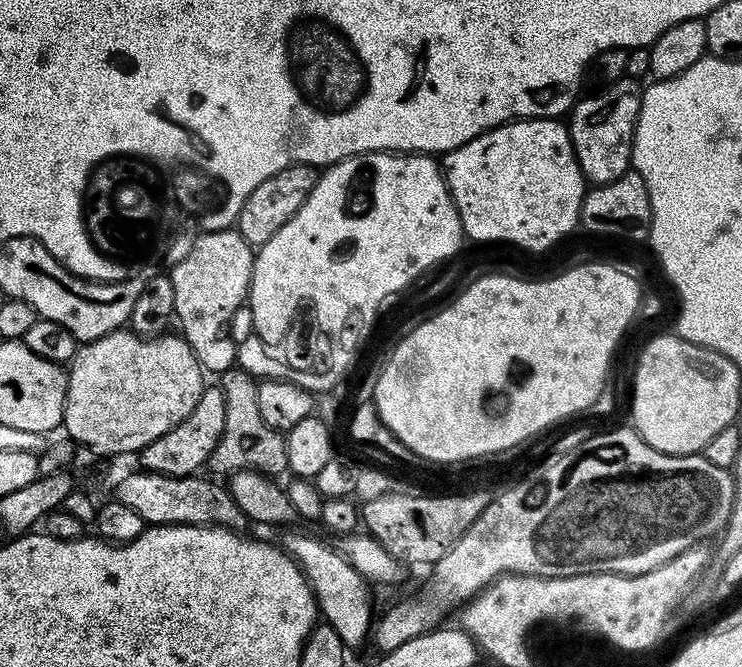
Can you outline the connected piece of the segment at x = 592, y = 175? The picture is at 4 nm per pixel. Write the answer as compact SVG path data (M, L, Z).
M625 78L596 90L593 96L577 99L570 109L568 133L580 163L585 181L595 186L614 182L630 171L632 163L632 139L640 113L642 88L635 79Z

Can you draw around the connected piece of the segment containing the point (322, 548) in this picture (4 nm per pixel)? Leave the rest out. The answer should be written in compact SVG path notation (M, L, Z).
M288 532L282 541L282 547L297 564L300 565L312 592L316 595L316 607L322 613L323 619L334 630L338 630L338 638L342 638L345 649L353 650L360 643L369 639L374 627L372 618L372 600L368 597L369 585L364 577L359 576L340 555L335 547L323 544L316 536L307 536L304 532Z

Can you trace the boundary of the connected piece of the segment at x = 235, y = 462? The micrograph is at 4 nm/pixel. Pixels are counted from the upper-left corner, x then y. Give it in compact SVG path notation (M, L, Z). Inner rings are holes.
M234 366L229 372L219 373L218 380L220 393L226 402L226 424L222 426L222 436L214 446L207 467L213 468L217 477L224 476L220 478L230 478L235 472L262 472L269 478L285 475L288 472L286 436L262 422L262 414L258 411L257 377Z

